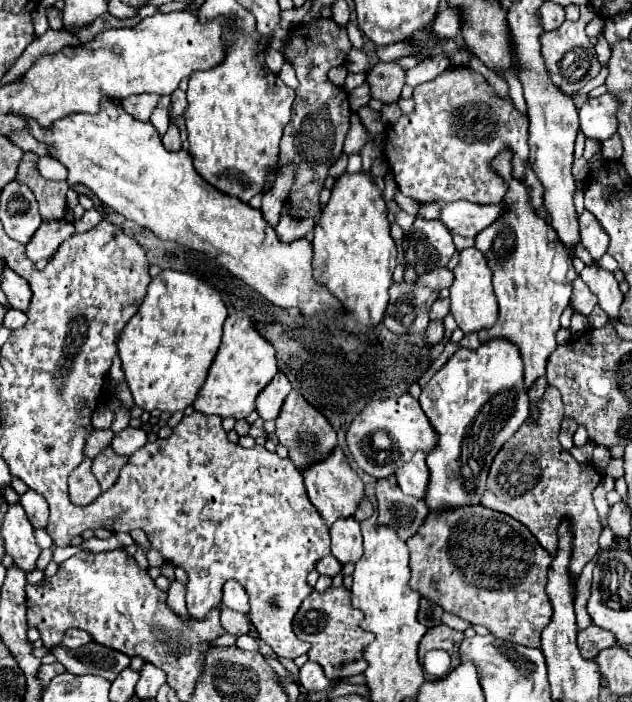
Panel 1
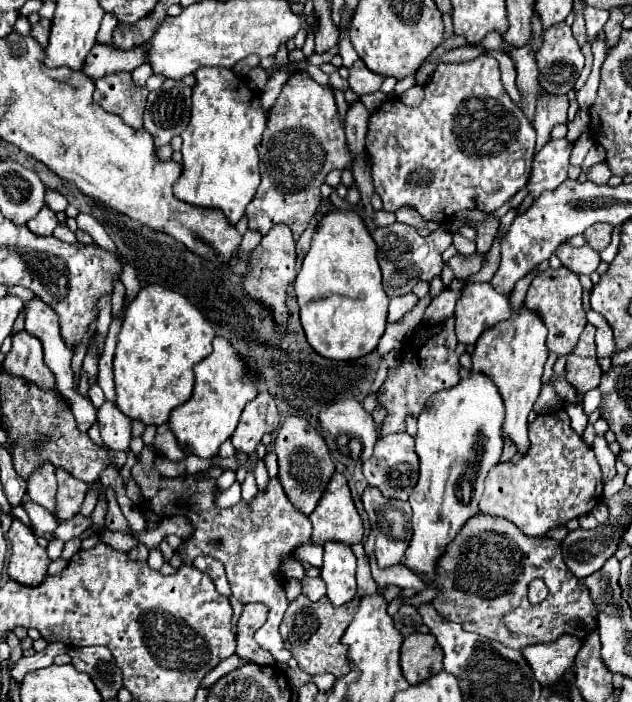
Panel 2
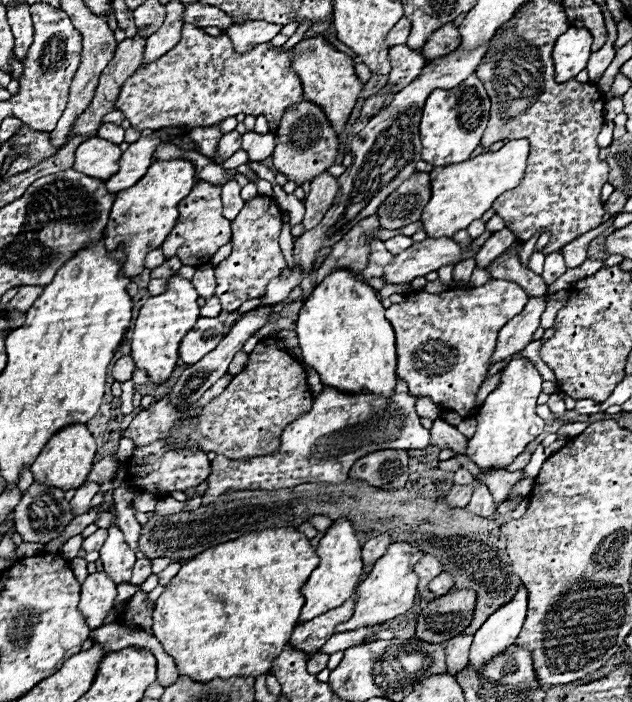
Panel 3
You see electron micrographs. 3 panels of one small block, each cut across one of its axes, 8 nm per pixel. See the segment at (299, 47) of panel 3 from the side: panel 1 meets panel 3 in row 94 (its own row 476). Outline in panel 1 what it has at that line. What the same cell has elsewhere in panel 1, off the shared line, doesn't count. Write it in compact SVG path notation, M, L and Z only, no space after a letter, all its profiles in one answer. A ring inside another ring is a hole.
M336 448L332 452L332 456L322 460L320 464L304 468L302 476L304 476L306 490L308 490L308 498L314 504L314 508L320 512L320 516L328 528L340 518L354 516L358 504L364 500L364 484L360 480L360 476L348 466L344 452L340 448Z

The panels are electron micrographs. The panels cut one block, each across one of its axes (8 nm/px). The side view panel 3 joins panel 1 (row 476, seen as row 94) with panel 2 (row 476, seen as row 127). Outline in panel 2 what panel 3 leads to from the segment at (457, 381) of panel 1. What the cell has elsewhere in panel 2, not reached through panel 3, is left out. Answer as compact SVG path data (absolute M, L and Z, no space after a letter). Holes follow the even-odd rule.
M470 372L456 386L436 392L418 416L416 454L420 458L420 478L408 502L412 506L412 542L404 554L404 566L428 582L434 564L446 544L460 532L464 522L478 514L484 480L502 456L504 398L490 376Z

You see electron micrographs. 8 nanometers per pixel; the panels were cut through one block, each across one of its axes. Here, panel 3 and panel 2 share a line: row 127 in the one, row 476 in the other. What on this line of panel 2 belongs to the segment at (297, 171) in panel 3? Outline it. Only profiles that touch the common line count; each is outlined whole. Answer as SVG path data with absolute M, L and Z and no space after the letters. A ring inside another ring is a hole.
M288 416L276 432L274 448L278 454L278 466L280 466L278 478L284 486L284 492L288 494L288 498L298 510L302 510L304 514L310 514L316 508L334 472L334 462L330 460L330 452L328 452L328 446L324 444L324 438L306 418Z

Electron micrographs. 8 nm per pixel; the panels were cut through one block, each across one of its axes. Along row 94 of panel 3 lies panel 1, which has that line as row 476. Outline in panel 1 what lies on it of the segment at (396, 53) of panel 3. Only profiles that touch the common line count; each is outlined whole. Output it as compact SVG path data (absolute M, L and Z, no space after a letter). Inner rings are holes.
M394 476L376 482L378 500L378 526L390 526L396 530L398 538L412 538L428 516L428 508L422 500L404 496L400 492Z

